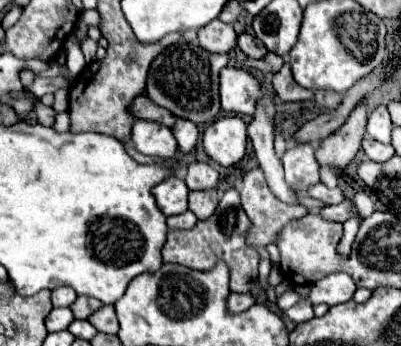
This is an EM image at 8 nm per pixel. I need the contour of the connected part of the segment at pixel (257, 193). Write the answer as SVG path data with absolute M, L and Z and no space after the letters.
M254 168L254 170L250 170L250 172L244 174L242 186L240 186L240 196L242 196L242 208L244 208L246 216L250 218L250 230L248 230L248 234L246 234L246 242L248 242L248 246L256 248L256 252L260 254L260 278L258 278L258 284L260 284L262 290L266 290L266 286L268 286L268 274L270 274L270 268L272 268L270 256L268 256L268 252L266 252L266 246L276 240L278 232L280 232L290 220L304 216L308 210L304 210L304 206L288 206L288 204L280 202L280 200L270 192L270 188L268 188L268 184L266 184L264 174L262 174L260 168Z

